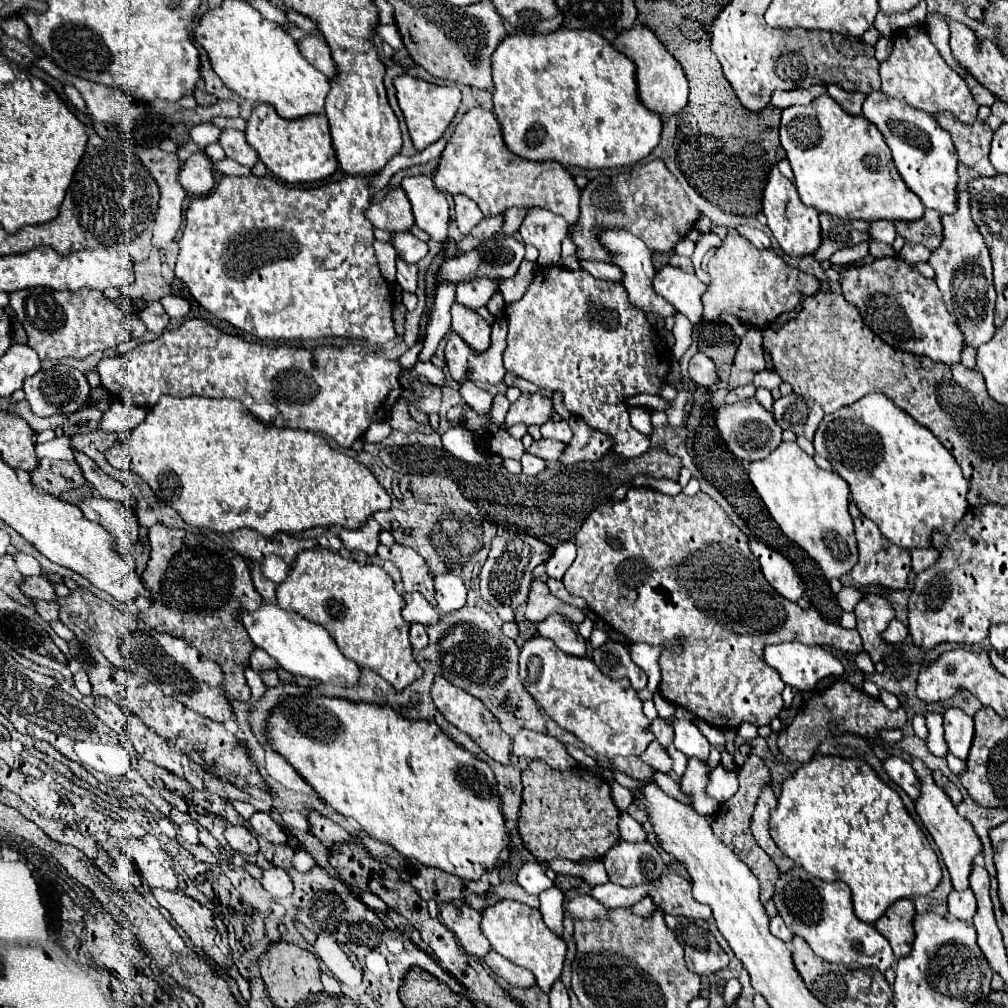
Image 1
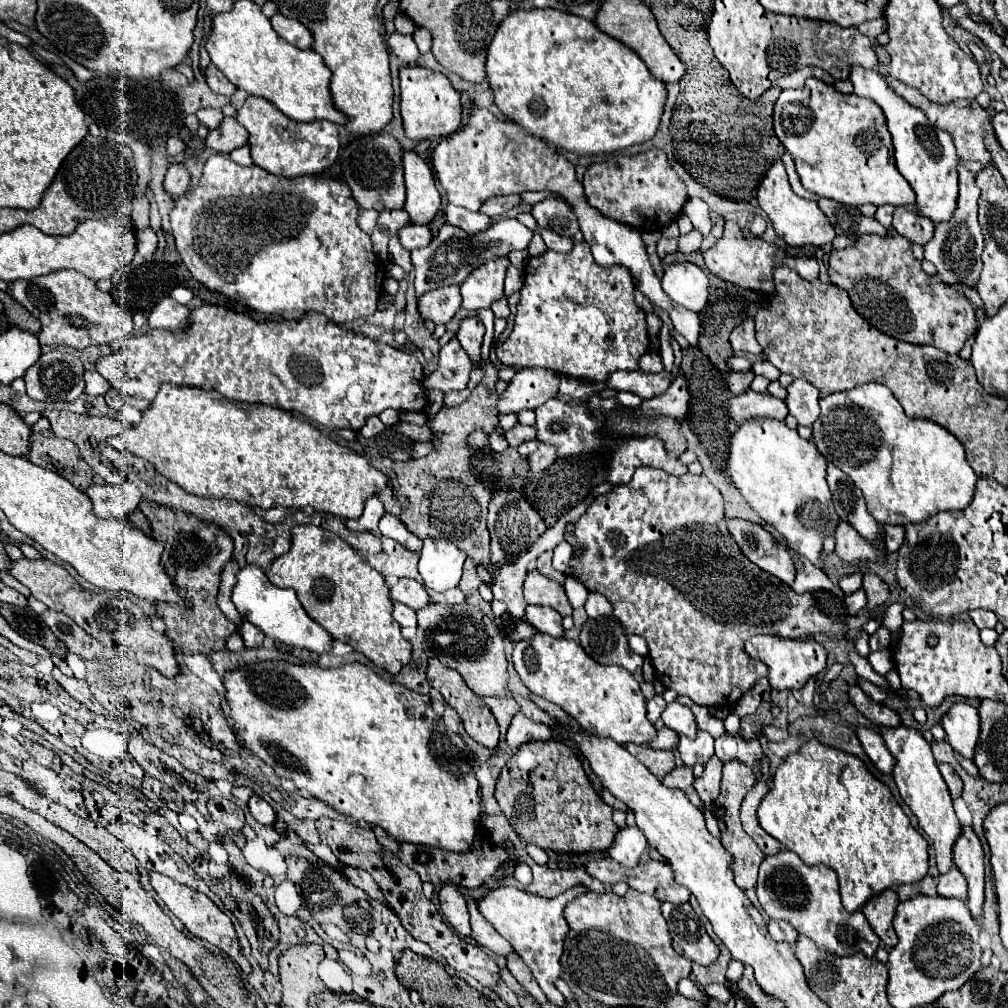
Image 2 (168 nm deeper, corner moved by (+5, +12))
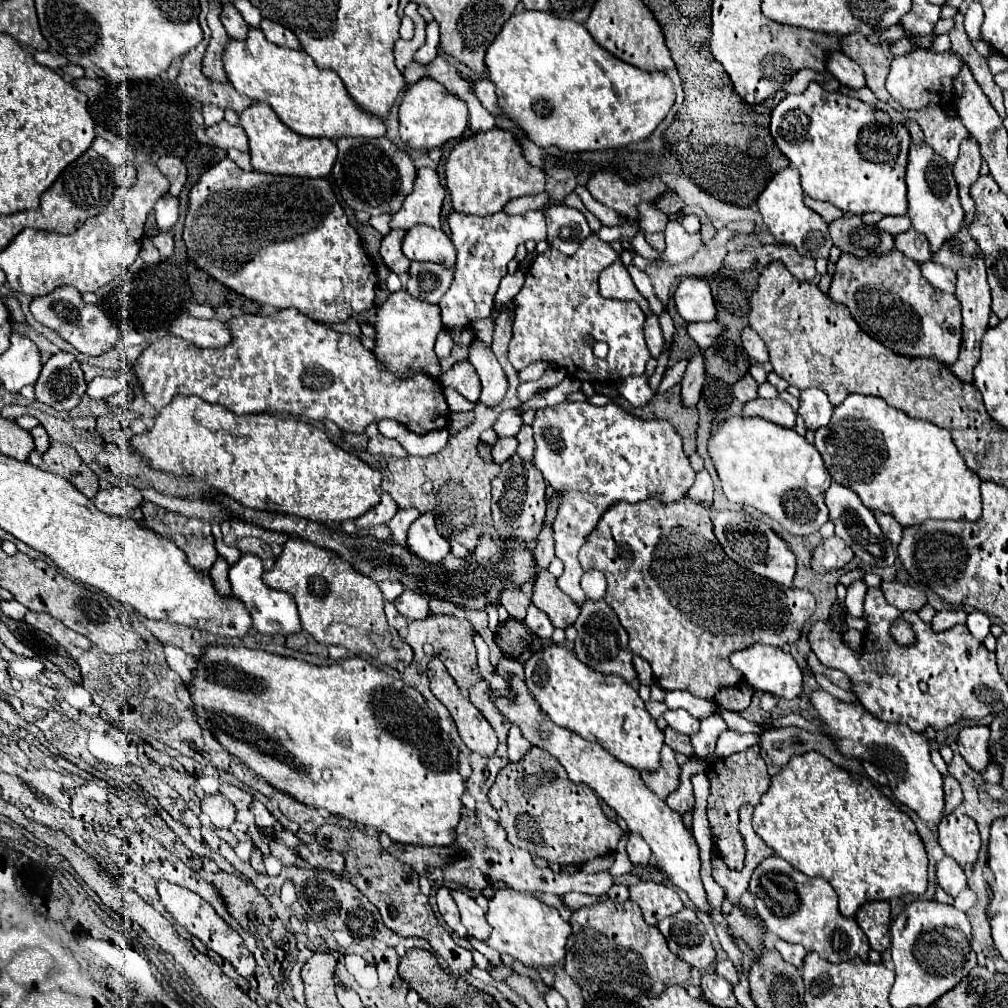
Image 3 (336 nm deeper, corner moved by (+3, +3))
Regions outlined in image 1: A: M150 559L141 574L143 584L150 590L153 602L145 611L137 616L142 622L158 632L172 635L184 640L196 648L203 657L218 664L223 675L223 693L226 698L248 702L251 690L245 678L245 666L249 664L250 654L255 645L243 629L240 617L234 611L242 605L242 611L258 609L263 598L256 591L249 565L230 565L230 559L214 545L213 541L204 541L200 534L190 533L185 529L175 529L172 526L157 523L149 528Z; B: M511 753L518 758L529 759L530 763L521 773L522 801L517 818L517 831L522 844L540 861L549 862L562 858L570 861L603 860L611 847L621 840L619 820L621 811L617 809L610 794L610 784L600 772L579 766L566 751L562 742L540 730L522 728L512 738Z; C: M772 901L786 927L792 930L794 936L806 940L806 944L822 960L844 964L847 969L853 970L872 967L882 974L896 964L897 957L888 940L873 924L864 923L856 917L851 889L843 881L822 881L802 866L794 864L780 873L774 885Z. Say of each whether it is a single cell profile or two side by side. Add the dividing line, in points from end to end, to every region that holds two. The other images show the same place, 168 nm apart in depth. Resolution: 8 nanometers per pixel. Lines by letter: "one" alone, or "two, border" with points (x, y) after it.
A: one
B: two, border (530, 760), (534, 758), (541, 759), (553, 768), (558, 769), (578, 766)
C: one

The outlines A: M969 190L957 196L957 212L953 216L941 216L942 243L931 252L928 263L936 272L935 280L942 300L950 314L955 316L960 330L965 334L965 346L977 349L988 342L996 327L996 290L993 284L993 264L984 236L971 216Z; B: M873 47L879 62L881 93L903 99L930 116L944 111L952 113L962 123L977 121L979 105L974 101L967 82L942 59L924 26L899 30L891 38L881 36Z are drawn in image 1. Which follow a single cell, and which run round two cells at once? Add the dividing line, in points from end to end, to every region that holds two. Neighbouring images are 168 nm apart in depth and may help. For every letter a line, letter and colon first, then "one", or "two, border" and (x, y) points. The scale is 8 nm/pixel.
A: one
B: two, border (891, 38), (891, 51), (879, 63)

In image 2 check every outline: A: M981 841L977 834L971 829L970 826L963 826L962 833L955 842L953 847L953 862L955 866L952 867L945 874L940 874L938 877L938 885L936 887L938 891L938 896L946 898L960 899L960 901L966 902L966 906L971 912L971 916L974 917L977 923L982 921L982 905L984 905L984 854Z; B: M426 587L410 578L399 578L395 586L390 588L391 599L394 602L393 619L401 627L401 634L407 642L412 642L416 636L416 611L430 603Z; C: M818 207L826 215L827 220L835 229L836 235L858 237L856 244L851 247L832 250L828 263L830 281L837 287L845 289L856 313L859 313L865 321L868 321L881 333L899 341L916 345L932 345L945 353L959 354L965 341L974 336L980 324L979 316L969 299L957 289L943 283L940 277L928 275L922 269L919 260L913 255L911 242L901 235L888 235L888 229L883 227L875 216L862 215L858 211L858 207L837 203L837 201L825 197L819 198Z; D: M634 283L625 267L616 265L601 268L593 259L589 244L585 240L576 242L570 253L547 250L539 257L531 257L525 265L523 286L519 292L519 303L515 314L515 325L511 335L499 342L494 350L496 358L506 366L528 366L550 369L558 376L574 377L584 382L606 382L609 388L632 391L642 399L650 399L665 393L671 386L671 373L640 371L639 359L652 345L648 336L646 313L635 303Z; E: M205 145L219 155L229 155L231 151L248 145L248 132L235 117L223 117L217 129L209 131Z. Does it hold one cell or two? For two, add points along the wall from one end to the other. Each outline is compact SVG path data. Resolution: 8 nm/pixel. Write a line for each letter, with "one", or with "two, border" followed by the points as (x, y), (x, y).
A: two, border (956, 865), (956, 868), (963, 875), (967, 883), (966, 901)
B: two, border (394, 602), (406, 604), (415, 612)
C: two, border (887, 235), (865, 233), (858, 237)
D: two, border (639, 371), (616, 370), (605, 381)
E: one

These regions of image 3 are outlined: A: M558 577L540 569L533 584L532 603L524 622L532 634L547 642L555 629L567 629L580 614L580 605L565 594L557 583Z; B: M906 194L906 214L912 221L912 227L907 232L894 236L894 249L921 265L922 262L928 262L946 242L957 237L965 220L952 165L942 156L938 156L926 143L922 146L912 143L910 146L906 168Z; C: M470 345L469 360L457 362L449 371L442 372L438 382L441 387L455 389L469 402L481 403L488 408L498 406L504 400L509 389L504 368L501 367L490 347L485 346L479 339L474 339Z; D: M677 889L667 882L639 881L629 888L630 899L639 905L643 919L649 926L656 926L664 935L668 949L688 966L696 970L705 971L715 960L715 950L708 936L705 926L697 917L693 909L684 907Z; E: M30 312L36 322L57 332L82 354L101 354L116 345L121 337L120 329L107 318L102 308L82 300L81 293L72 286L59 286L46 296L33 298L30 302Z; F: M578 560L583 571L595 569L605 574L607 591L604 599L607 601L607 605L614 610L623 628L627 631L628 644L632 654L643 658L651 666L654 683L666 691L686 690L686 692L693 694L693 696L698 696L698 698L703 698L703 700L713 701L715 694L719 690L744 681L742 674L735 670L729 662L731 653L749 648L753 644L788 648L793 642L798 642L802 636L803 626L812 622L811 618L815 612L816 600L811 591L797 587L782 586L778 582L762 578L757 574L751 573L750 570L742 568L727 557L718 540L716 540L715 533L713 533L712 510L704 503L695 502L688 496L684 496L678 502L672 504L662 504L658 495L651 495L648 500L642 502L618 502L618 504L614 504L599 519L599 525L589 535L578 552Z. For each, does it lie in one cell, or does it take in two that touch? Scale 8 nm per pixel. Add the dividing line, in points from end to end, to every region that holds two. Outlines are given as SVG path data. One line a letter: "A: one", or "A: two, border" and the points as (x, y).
A: two, border (532, 604), (536, 605), (546, 615), (555, 628)
B: two, border (912, 226), (926, 238), (932, 254)
C: two, border (468, 360), (478, 375), (481, 384), (478, 402)
D: two, border (684, 908), (677, 913), (664, 917), (655, 925)
E: one
F: one

